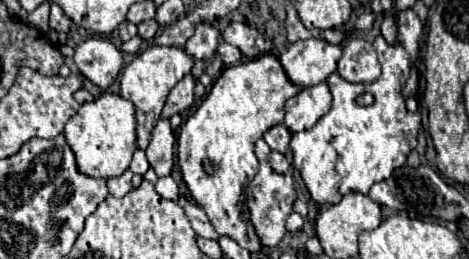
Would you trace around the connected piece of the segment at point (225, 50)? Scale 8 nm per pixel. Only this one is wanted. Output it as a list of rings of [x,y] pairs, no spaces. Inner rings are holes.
[[[220,43],[220,47],[218,47],[218,55],[220,55],[220,59],[224,61],[226,67],[238,65],[238,63],[242,61],[242,53],[240,53],[236,47],[228,45],[228,43]]]

